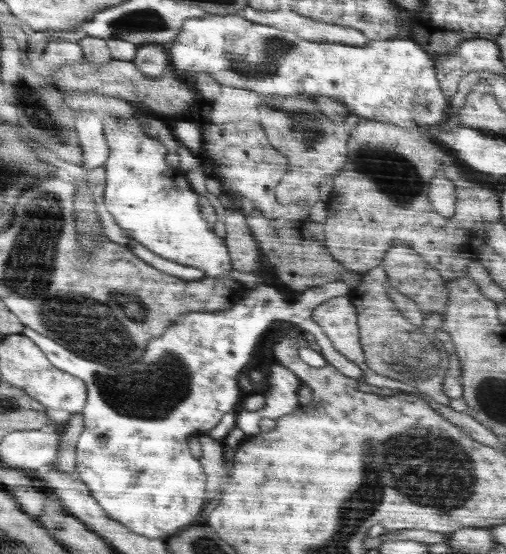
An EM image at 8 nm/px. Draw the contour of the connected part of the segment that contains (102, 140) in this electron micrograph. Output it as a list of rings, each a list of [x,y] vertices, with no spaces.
[[[78,113],[76,129],[81,137],[84,150],[83,171],[92,172],[95,168],[106,165],[112,148],[105,136],[105,120],[103,118],[87,118],[85,113]]]

